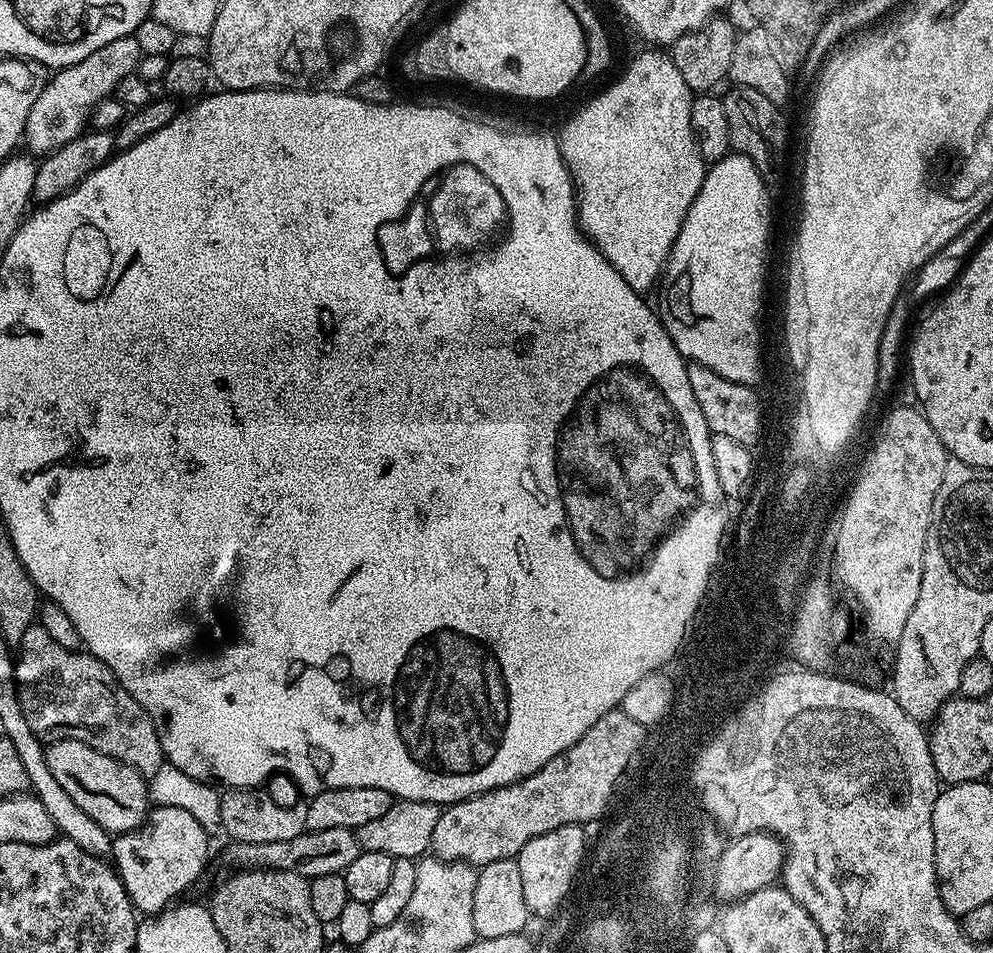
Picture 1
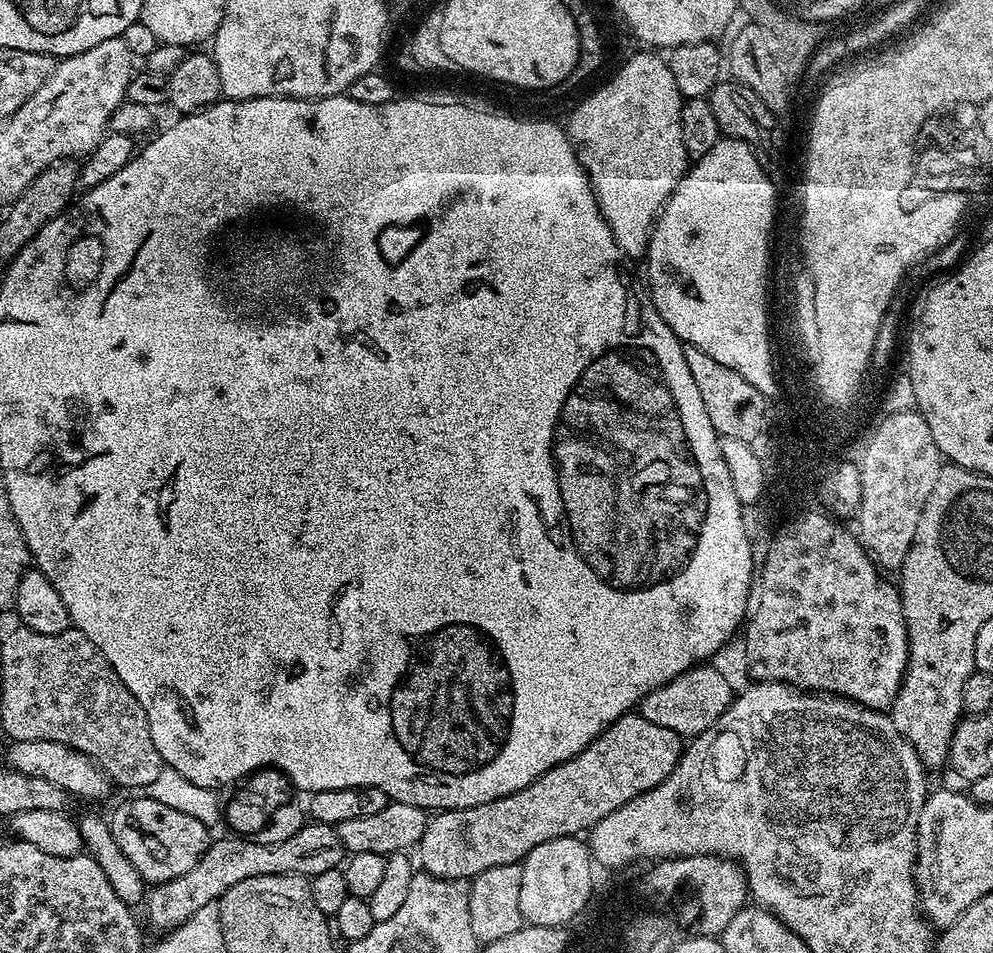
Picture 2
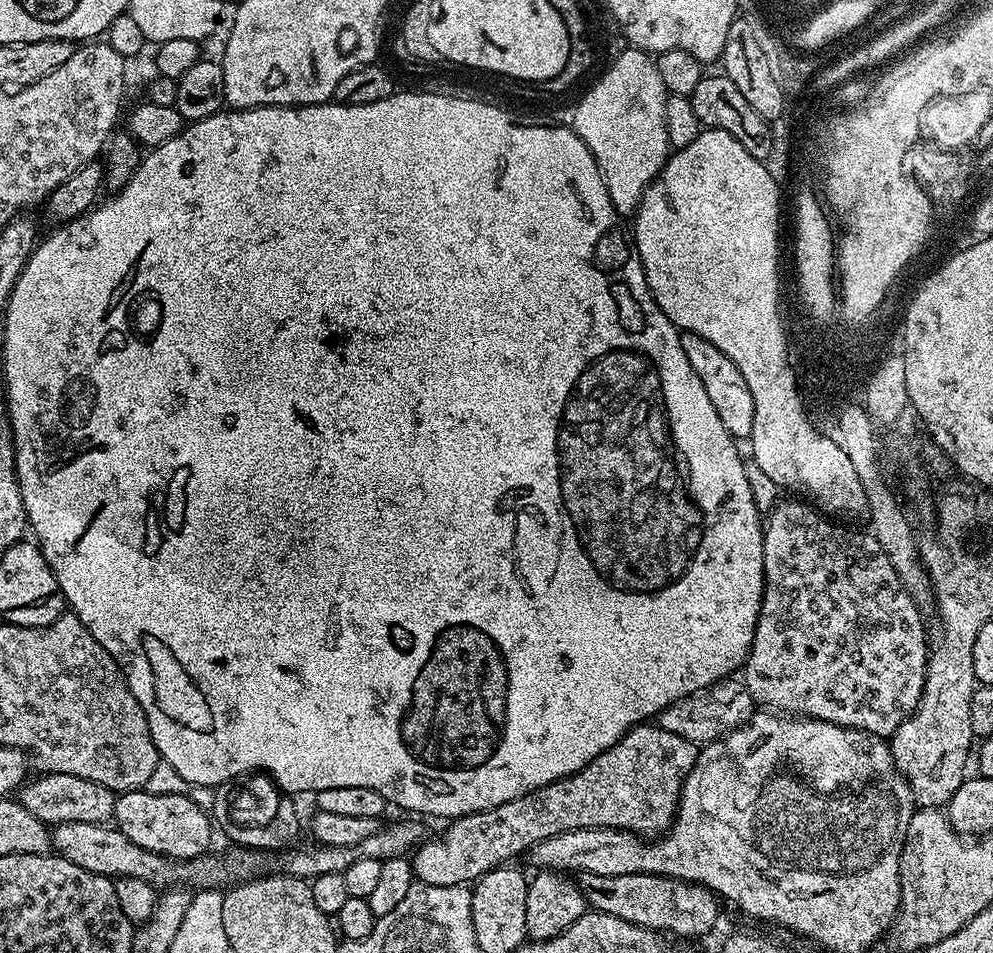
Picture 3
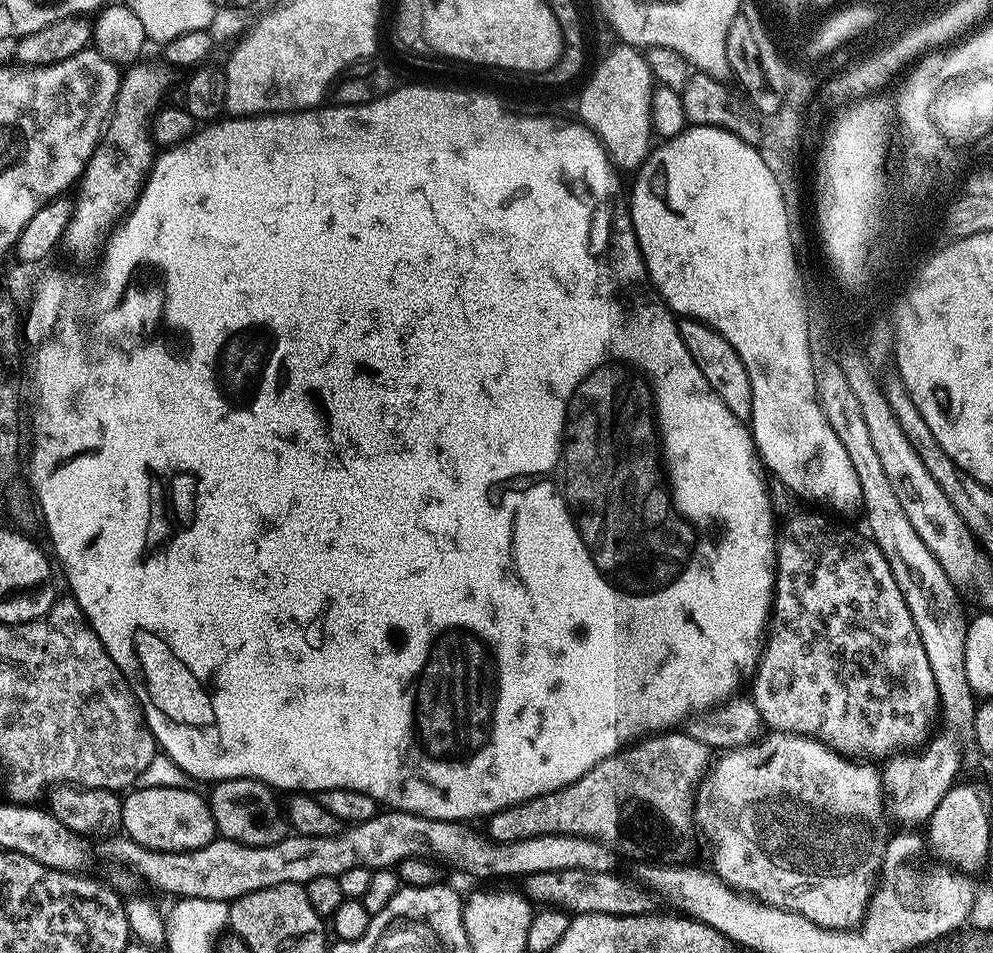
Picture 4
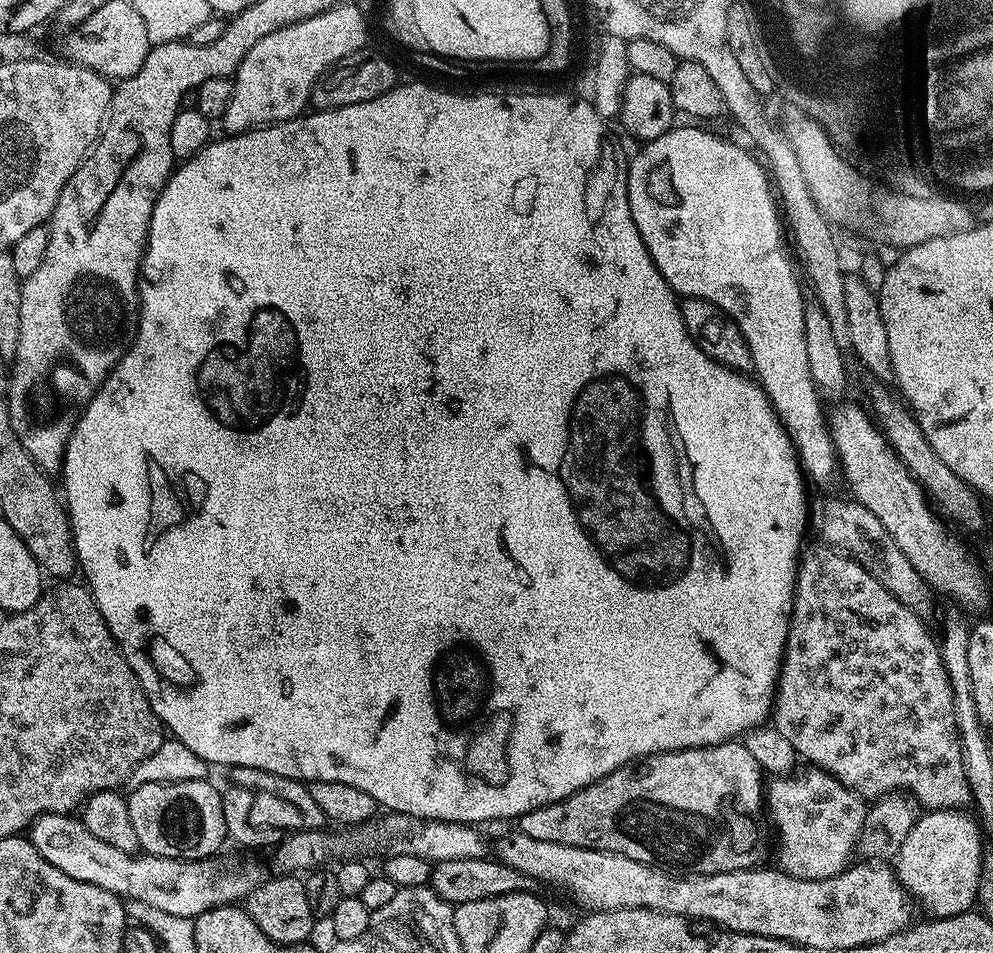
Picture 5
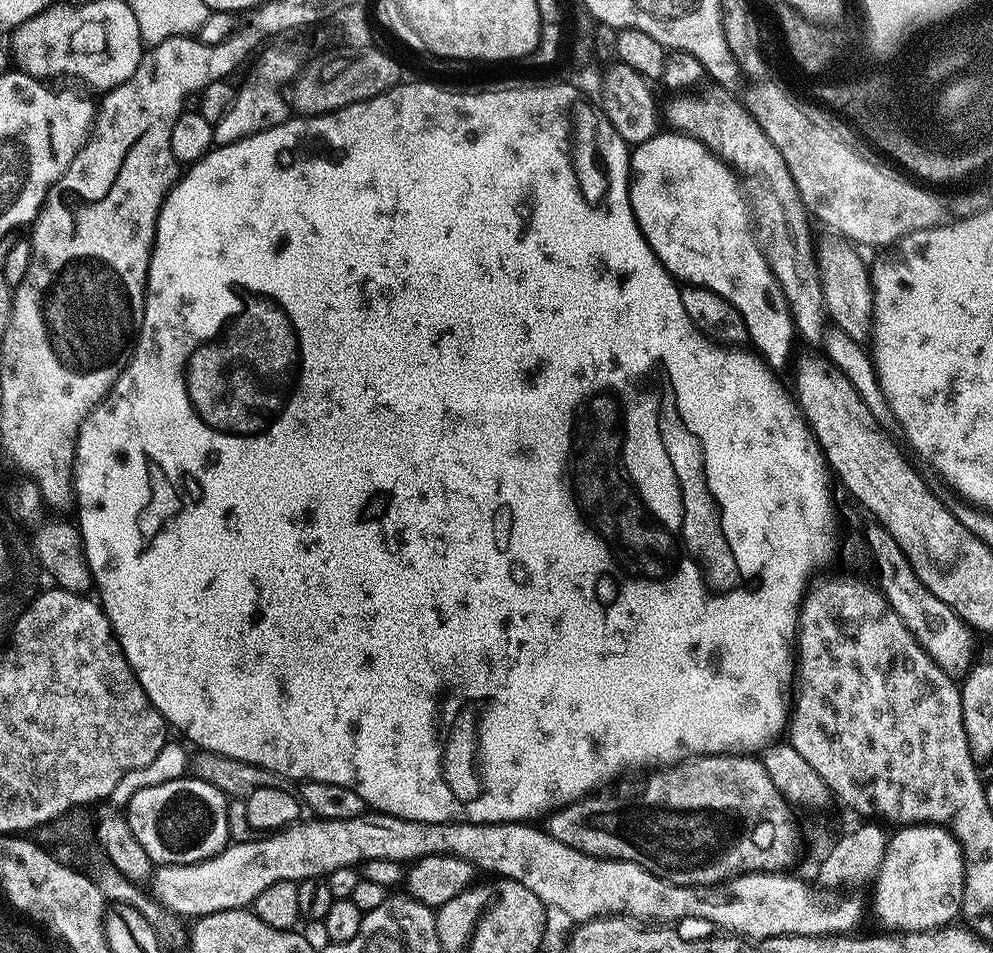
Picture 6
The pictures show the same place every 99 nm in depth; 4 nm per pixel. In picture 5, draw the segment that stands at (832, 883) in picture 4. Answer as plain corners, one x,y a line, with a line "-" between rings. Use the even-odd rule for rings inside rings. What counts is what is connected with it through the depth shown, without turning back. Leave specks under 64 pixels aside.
813,767
808,771
812,772
797,771
773,779
773,784
767,785
766,816
768,812
776,827
779,871
802,880
825,880
843,872
849,863
847,850
836,844
836,840
859,841
866,804
837,776
831,776
823,768

